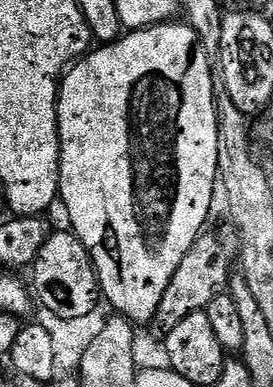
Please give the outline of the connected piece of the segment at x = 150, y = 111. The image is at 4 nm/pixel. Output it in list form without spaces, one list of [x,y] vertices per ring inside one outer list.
[[[168,22],[148,28],[136,28],[120,35],[112,44],[92,47],[86,56],[74,61],[66,69],[59,85],[59,200],[67,207],[67,216],[71,219],[70,231],[74,232],[91,255],[102,299],[108,300],[118,315],[126,317],[136,326],[150,325],[154,321],[157,306],[161,306],[161,298],[169,282],[173,282],[173,274],[177,274],[181,258],[185,258],[193,242],[204,235],[206,228],[203,227],[211,216],[211,203],[215,200],[215,192],[217,196],[219,184],[217,76],[213,71],[213,58],[206,53],[197,30],[187,22],[179,23]]]

